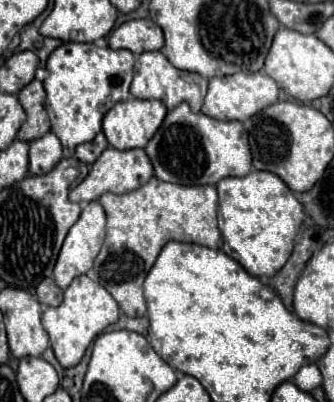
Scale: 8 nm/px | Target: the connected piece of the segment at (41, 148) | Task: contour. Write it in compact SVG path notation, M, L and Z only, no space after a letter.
M47 133L31 141L29 149L29 171L33 175L49 173L61 159L61 143L55 133Z

